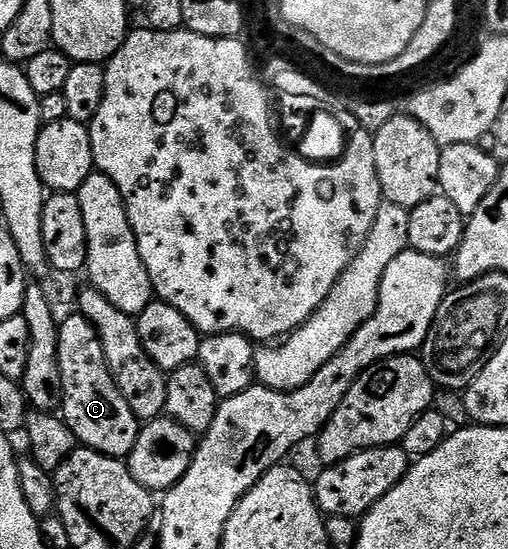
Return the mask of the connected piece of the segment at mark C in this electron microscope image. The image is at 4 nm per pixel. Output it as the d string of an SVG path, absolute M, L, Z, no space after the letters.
M73 314L59 321L58 362L64 387L62 418L83 447L107 456L126 458L132 453L142 427L126 398L122 398L96 328L89 320Z

